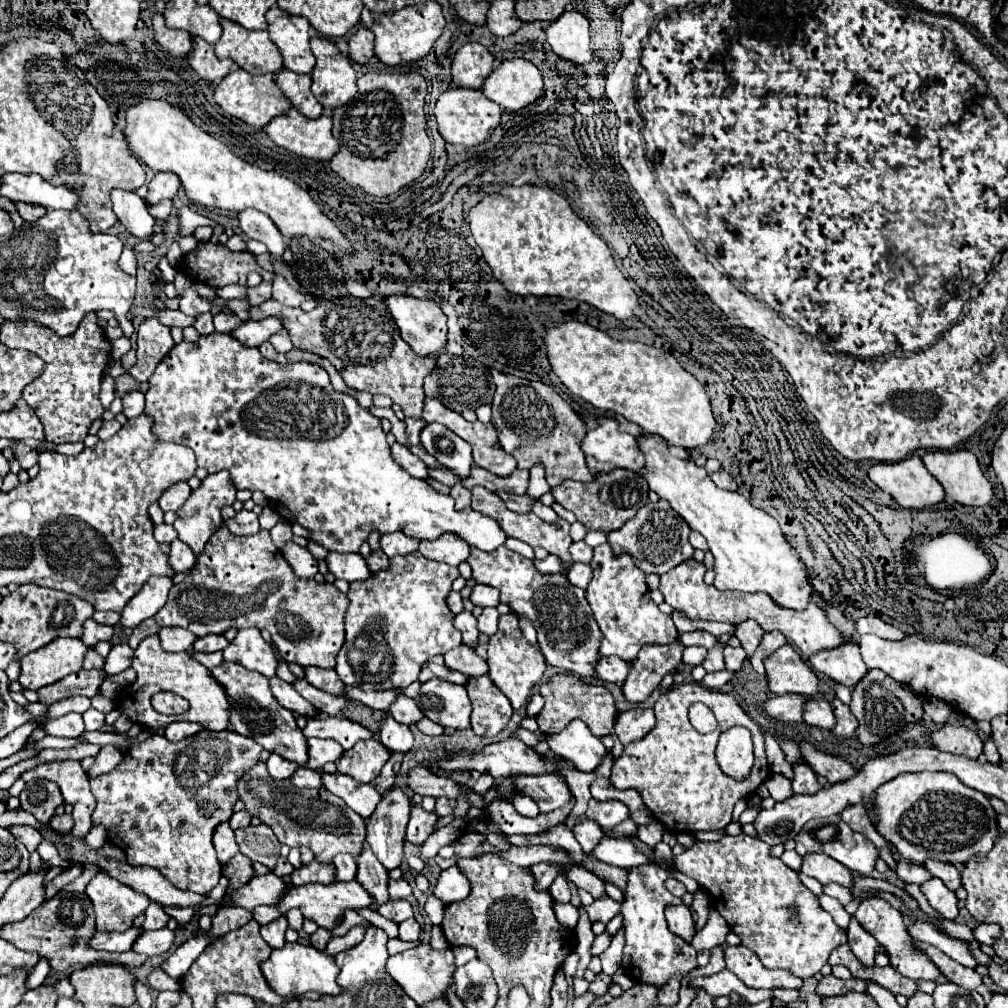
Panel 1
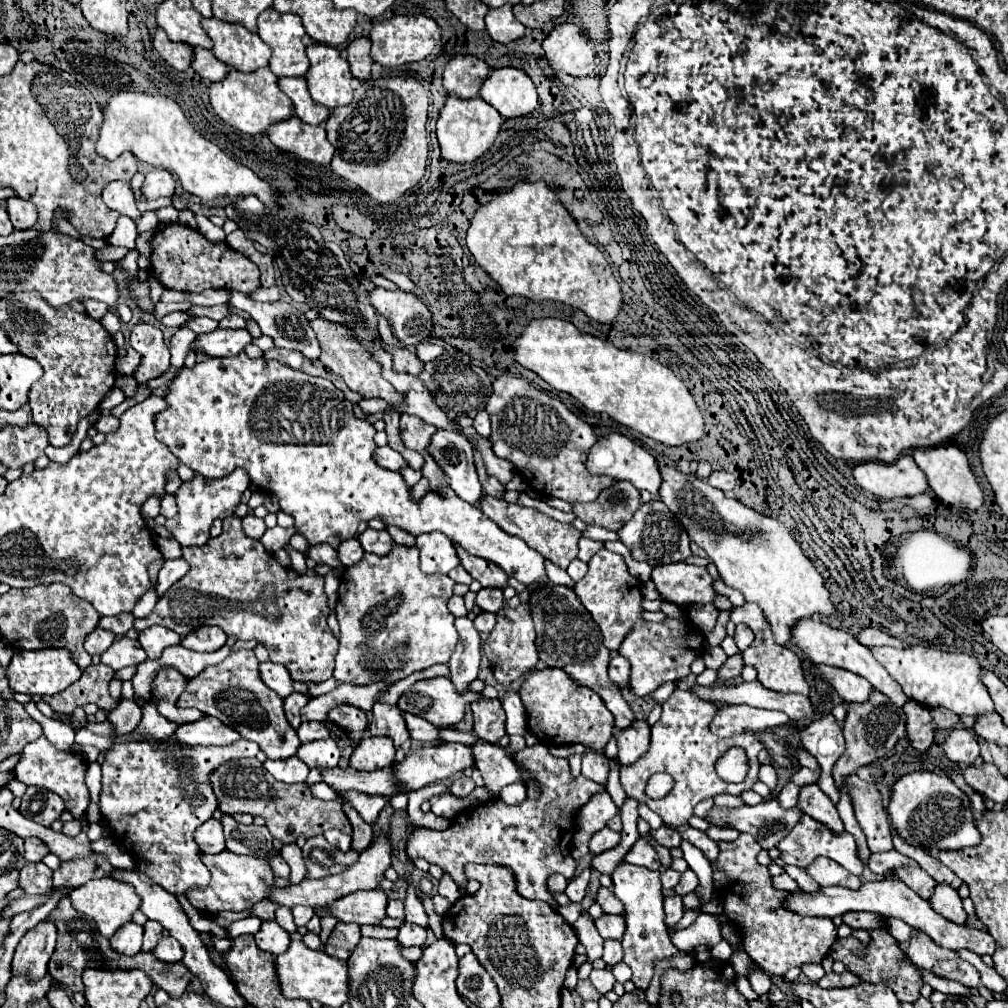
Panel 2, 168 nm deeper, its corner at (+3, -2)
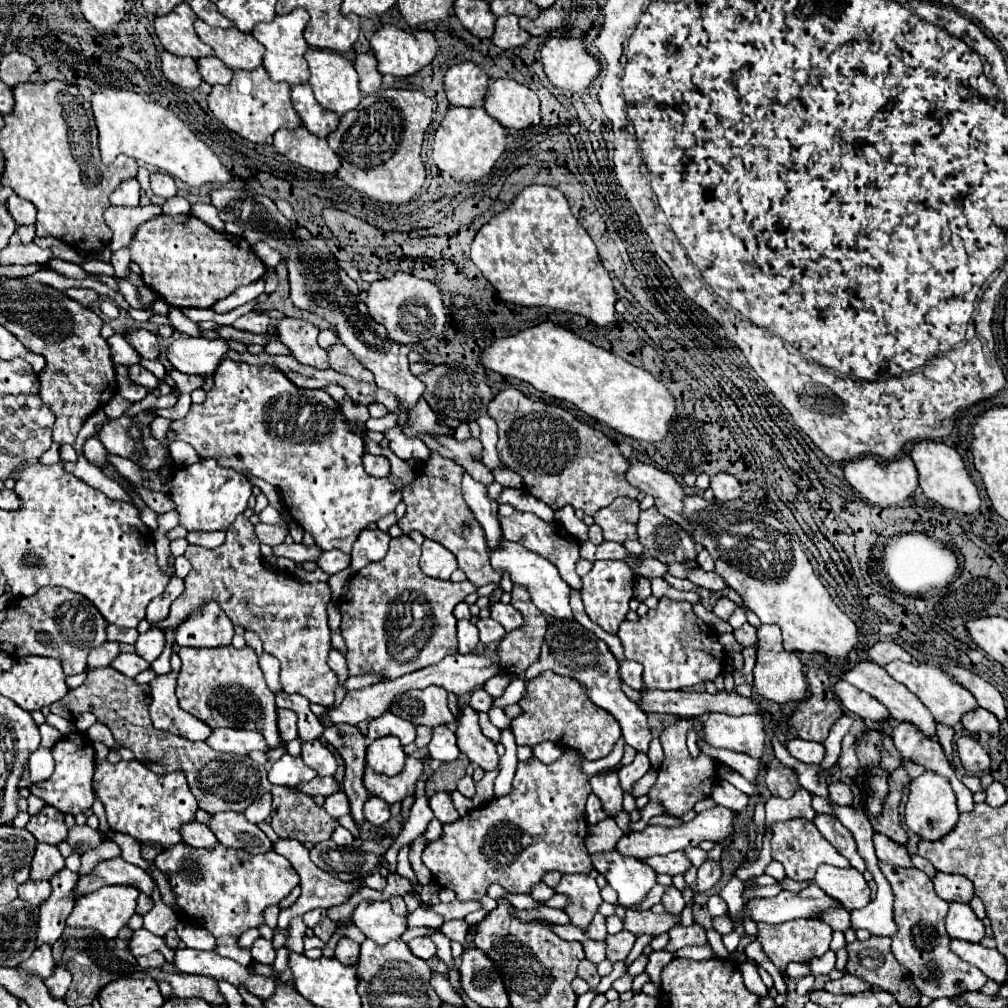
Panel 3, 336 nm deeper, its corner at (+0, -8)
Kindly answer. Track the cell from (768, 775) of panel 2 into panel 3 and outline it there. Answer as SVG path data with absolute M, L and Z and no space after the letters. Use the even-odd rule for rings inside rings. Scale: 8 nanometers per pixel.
M706 741L698 743L698 747L702 751L706 751L708 755L712 755L714 759L718 759L718 763L728 765L730 769L734 769L740 775L744 775L748 781L756 781L758 769L760 769L760 761L758 759L754 759L754 757L750 757L746 753L734 753L734 751L726 751L726 749L714 749Z

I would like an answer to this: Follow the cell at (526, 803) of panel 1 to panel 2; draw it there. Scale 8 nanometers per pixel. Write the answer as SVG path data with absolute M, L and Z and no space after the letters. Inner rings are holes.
M511 783L511 785L507 785L507 787L501 789L499 797L507 805L519 805L519 803L523 803L527 799L527 789L521 783Z

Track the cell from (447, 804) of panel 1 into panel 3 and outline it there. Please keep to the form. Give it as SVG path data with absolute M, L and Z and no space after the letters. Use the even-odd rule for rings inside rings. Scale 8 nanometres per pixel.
M440 791L440 793L434 793L430 797L430 807L434 811L434 817L440 821L440 823L452 823L456 821L460 815L452 803L452 797L450 793L446 791Z

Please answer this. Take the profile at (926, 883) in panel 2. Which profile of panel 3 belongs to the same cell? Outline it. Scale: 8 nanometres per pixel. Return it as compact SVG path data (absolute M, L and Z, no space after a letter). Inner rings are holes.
M878 861L878 867L894 893L894 923L898 929L890 937L892 953L898 963L910 971L916 989L930 999L960 997L964 991L980 991L988 977L950 949L950 937L944 927L948 903L938 899L932 881L920 869L892 867L882 861Z

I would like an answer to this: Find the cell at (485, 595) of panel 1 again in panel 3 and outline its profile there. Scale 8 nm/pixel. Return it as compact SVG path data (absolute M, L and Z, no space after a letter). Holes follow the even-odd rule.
M496 603L492 605L492 617L506 629L506 633L522 627L522 613L518 609L514 609L512 605L504 605L504 603Z

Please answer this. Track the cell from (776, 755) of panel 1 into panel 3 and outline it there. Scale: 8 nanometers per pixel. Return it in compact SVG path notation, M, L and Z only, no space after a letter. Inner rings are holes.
M799 787L796 795L789 799L770 797L766 801L766 823L788 821L788 819L796 819L796 817L814 821L816 811L812 809L811 803L812 795L802 787Z

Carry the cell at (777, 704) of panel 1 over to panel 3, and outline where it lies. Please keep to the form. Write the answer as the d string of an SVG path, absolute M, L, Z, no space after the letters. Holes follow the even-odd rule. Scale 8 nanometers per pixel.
M710 713L704 717L704 741L760 759L764 749L764 725L760 715L730 717L726 713Z

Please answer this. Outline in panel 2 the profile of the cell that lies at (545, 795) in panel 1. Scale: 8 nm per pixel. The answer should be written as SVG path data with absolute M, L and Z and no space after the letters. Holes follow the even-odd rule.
M477 741L473 747L473 757L475 757L477 769L483 775L485 789L491 793L491 799L499 797L499 789L503 789L513 781L527 785L527 779L525 779L527 771L515 765L515 761L499 745Z

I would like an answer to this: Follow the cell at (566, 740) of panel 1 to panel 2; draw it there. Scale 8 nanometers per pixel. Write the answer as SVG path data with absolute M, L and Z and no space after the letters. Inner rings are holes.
M587 749L587 753L583 753L583 777L605 785L607 773L609 773L609 759L599 751Z

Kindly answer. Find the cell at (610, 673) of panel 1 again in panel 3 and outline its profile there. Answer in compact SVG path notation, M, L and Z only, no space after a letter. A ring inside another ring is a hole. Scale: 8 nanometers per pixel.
M622 661L620 663L620 677L632 689L636 689L636 691L644 689L644 683L642 683L642 665L640 663L636 663L636 661Z

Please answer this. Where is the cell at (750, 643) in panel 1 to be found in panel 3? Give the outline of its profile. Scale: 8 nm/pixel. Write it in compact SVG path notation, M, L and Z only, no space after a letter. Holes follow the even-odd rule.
M744 623L740 629L734 629L734 637L738 639L738 643L742 643L744 647L750 647L754 645L758 639L756 639L756 629L750 625L750 623Z

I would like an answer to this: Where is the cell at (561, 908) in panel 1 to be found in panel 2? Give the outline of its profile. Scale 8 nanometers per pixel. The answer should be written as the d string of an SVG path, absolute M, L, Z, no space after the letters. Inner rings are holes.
M537 743L533 747L527 747L523 751L519 751L515 755L515 761L527 769L531 773L533 779L539 781L539 789L531 783L527 783L527 799L521 805L505 805L503 801L487 801L483 805L467 807L459 813L459 819L451 821L451 827L445 831L433 831L427 827L415 827L409 835L407 835L407 855L411 859L423 857L429 863L437 863L441 869L449 871L449 875L455 879L455 883L459 887L463 887L467 883L465 875L463 875L463 865L465 863L489 863L489 865L509 865L515 871L515 879L517 879L517 891L525 897L525 899L541 899L547 901L555 911L559 909L559 903L555 901L555 897L549 893L547 889L547 877L551 877L553 873L565 875L567 879L573 877L575 873L575 859L571 857L571 839L575 833L575 815L581 809L581 805L585 805L585 801L595 793L595 791L603 791L605 785L599 785L595 781L589 781L585 777L577 777L573 779L569 775L569 763L567 759L561 757L553 757L549 753L549 749L543 743Z

